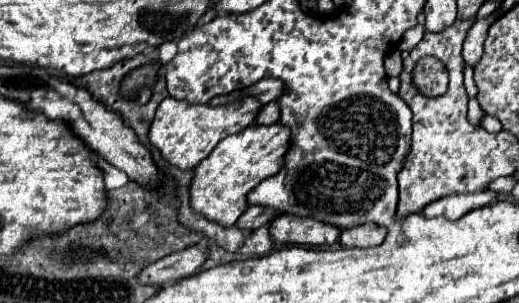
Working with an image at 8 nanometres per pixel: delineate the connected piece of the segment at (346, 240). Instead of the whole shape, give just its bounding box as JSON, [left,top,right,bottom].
[339,224,387,248]

